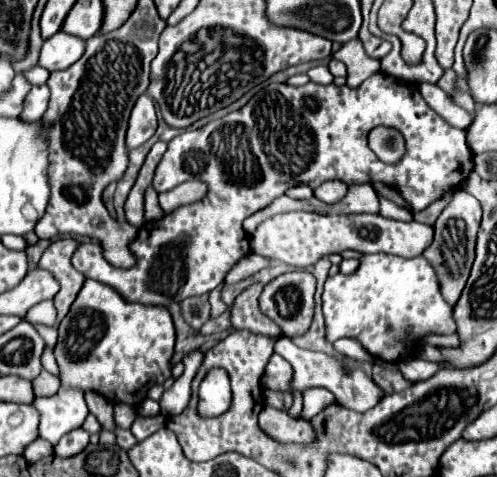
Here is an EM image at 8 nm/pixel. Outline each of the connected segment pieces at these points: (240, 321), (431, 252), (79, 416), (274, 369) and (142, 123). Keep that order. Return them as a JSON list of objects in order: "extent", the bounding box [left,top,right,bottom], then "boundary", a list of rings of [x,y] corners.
[{"extent":[231,284,281,338],"boundary":[[[253,284],[235,300],[231,308],[231,324],[237,330],[251,330],[255,334],[279,338],[281,336],[279,326],[259,310],[257,302],[259,302],[261,290],[263,290],[263,284]]]},{"extent":[423,192,481,306],"boundary":[[[455,192],[455,196],[451,198],[449,206],[441,212],[441,216],[435,222],[435,238],[429,250],[423,252],[423,256],[435,266],[435,272],[439,276],[439,284],[441,284],[441,292],[443,298],[455,306],[455,302],[459,300],[465,282],[469,278],[471,272],[471,264],[475,258],[475,236],[479,230],[479,222],[481,222],[481,204],[475,196],[471,196],[469,192]]]},{"extent":[33,386,89,446],"boundary":[[[61,386],[53,396],[39,396],[33,402],[41,412],[39,436],[49,440],[53,446],[63,434],[83,426],[89,410],[79,388]]]},{"extent":[263,352,292,390],"boundary":[[[277,352],[269,358],[263,374],[263,382],[269,390],[291,390],[289,382],[292,377],[292,368],[289,367],[287,360],[279,356]]]},{"extent":[127,94,157,150],"boundary":[[[143,94],[133,106],[131,118],[129,118],[129,130],[127,130],[127,148],[133,150],[147,142],[157,130],[157,116],[155,116],[155,106],[153,100]]]}]

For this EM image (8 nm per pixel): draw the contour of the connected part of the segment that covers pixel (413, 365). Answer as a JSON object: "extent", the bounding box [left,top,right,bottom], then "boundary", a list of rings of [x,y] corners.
{"extent":[399,358,441,384],"boundary":[[[413,358],[413,360],[409,360],[409,362],[399,364],[399,372],[401,372],[403,378],[409,380],[411,384],[415,384],[415,382],[419,382],[419,380],[425,380],[425,378],[431,378],[437,370],[441,370],[439,364],[425,362],[425,360],[419,360],[419,358]]]}

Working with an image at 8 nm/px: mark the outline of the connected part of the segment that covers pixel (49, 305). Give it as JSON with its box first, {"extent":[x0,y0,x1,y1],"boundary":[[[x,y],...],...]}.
{"extent":[25,300,57,326],"boundary":[[[45,300],[45,302],[39,302],[37,306],[33,306],[27,316],[25,316],[27,322],[31,324],[43,324],[43,326],[55,326],[57,324],[57,310],[53,306],[53,300]]]}

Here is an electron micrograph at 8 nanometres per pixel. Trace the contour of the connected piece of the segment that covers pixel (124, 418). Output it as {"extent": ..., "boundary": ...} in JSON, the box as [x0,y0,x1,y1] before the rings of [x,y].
{"extent":[115,404,137,428],"boundary":[[[115,404],[115,424],[119,428],[131,428],[137,418],[137,410],[129,408],[129,404]]]}

